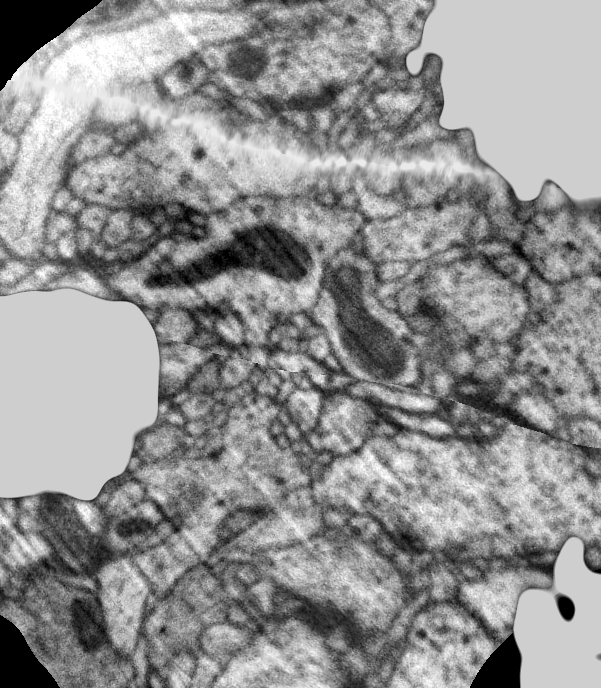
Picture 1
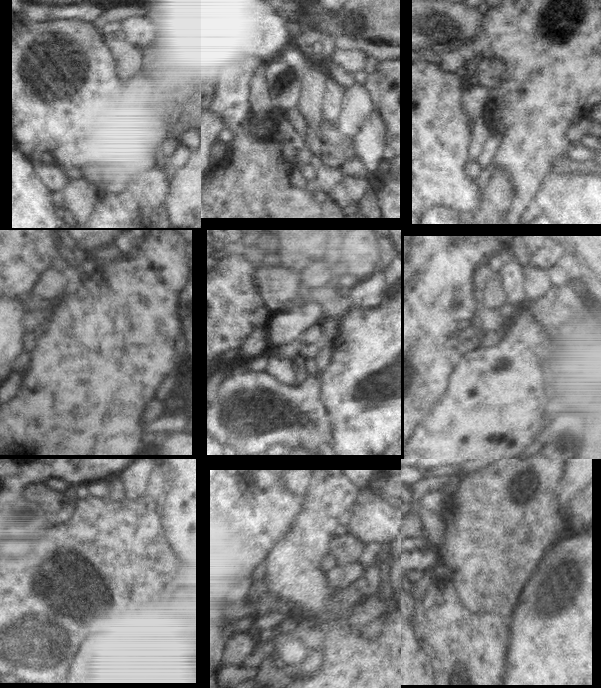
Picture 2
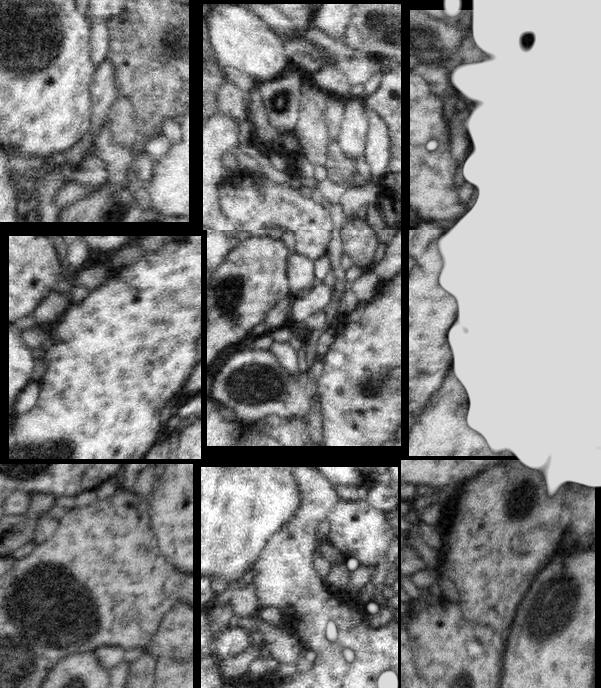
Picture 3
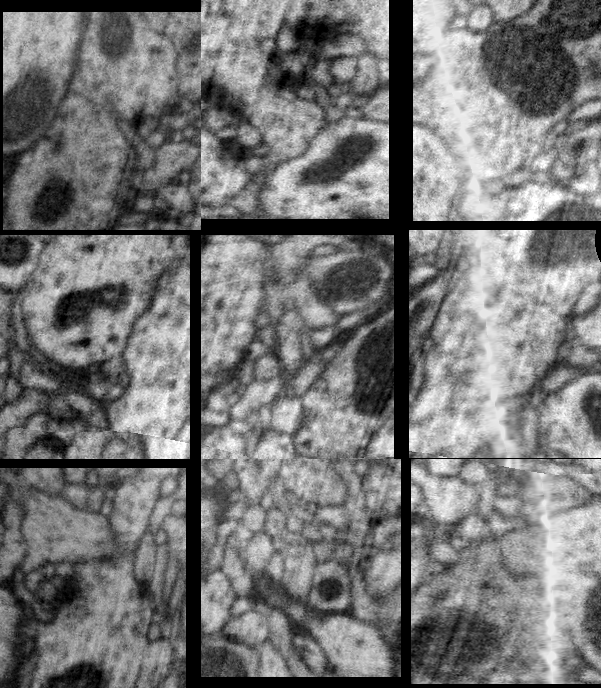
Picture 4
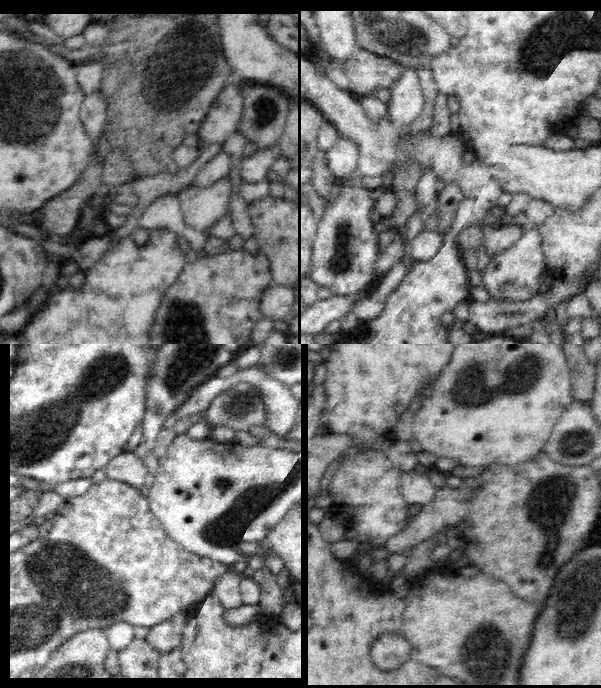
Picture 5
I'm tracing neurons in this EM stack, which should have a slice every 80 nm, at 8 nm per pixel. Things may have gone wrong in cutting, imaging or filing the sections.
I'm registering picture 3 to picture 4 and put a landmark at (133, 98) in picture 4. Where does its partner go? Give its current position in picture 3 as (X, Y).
(445, 620)

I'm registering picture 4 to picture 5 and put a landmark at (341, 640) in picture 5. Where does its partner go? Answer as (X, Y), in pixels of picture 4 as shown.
(226, 33)

